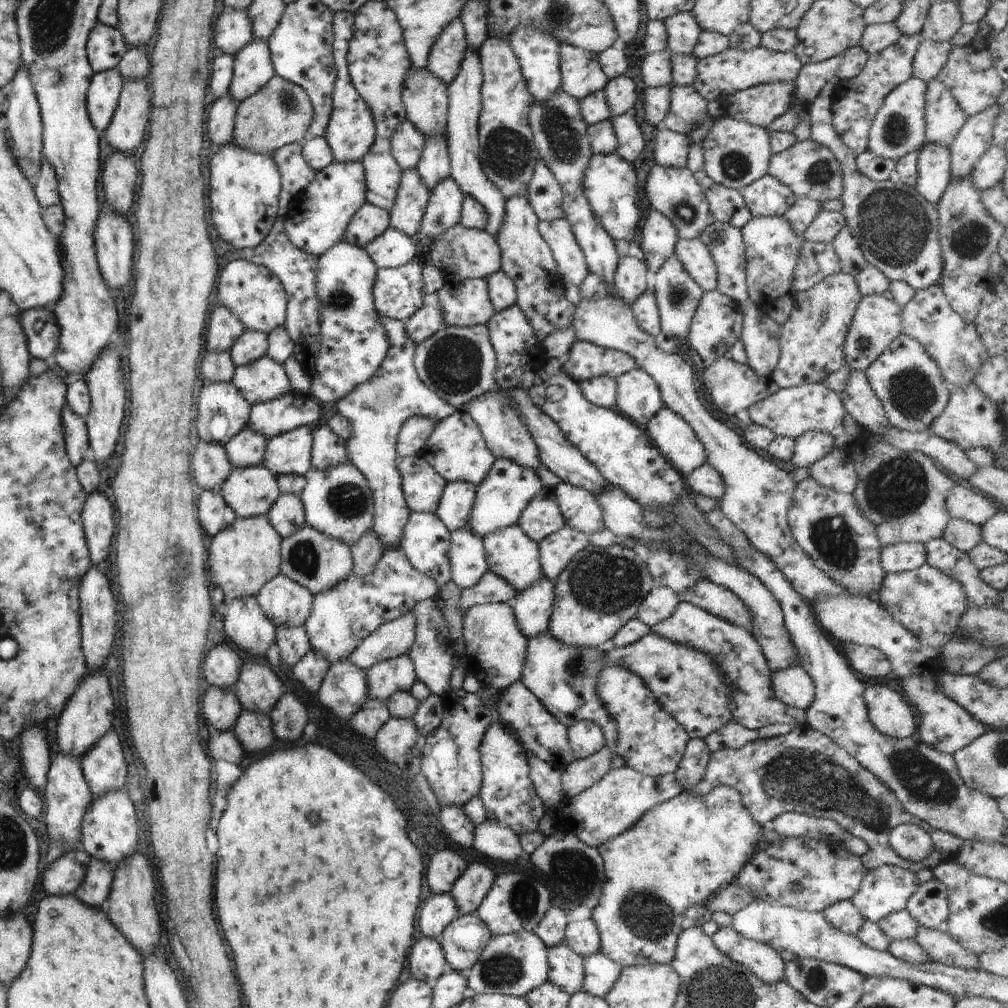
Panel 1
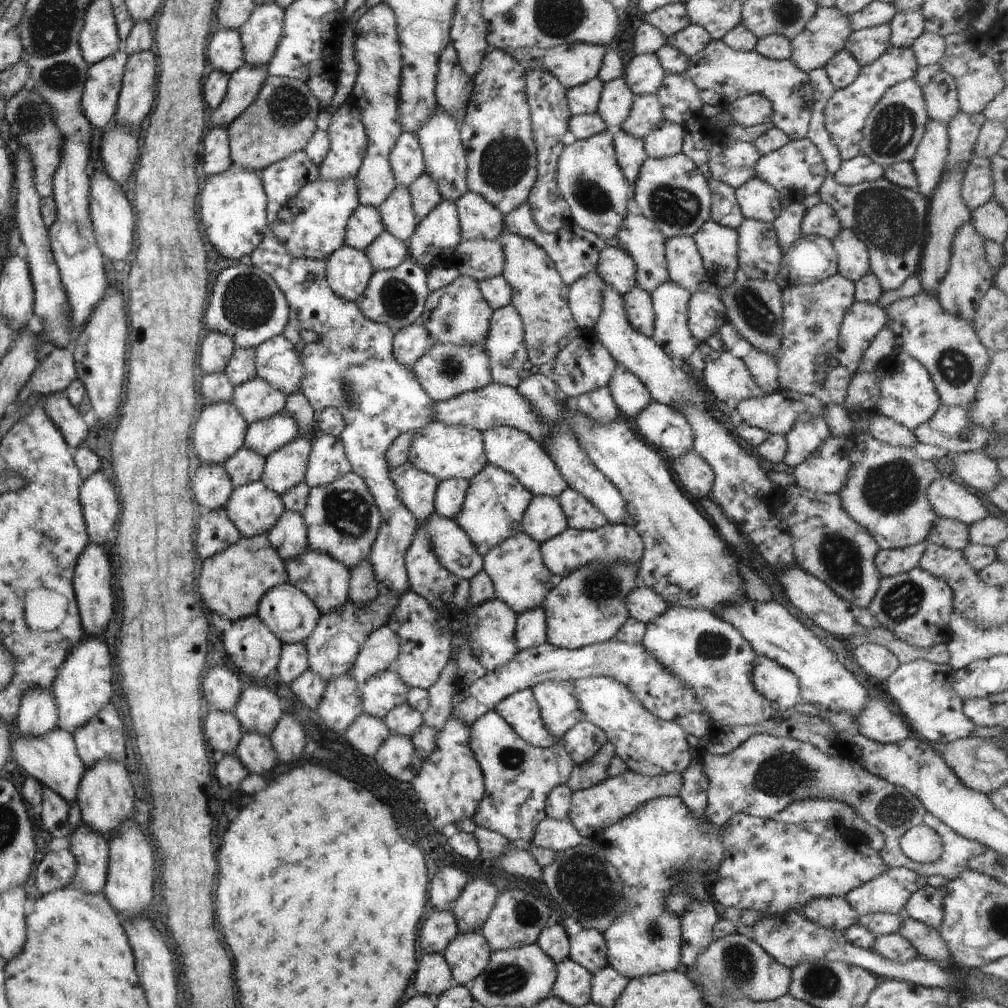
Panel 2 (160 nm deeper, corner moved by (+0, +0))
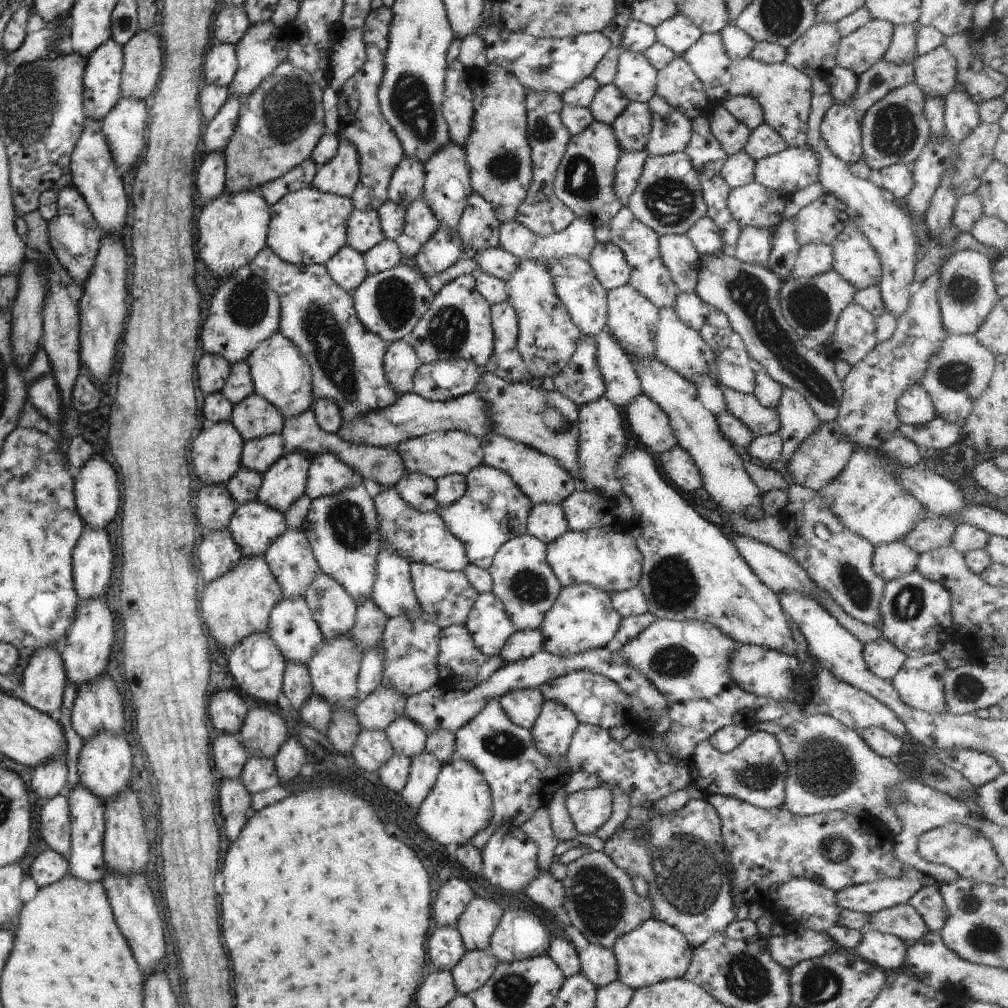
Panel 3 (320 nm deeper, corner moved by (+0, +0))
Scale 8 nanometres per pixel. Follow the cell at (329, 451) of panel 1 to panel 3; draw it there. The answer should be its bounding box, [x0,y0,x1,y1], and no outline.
[305,454,381,500]

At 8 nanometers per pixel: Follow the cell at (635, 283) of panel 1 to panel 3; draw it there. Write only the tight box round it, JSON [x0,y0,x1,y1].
[586,243,630,292]

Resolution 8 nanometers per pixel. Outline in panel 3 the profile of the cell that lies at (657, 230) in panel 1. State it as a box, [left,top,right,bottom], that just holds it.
[607,206,678,308]

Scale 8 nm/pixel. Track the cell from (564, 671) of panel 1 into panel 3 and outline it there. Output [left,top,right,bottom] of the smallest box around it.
[529,701,577,761]

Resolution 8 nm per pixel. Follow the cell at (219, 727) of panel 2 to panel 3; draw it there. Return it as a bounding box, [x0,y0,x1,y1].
[211,734,248,780]

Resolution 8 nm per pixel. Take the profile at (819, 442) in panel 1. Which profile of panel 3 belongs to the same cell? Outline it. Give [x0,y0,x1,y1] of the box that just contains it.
[776,387,821,458]

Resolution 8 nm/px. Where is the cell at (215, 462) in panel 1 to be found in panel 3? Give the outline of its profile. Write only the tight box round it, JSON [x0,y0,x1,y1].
[195,485,235,532]

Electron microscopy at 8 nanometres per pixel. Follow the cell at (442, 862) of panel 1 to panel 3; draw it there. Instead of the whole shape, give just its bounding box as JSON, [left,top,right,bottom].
[431,880,474,926]

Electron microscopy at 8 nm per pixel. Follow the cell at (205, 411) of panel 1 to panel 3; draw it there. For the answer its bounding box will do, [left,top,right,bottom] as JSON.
[189,421,242,486]

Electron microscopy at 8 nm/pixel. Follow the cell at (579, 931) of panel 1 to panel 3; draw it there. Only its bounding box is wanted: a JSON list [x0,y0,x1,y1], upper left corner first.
[577,943,616,989]

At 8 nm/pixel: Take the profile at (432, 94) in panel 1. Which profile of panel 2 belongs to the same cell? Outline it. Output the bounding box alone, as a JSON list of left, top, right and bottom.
[415,106,467,202]

